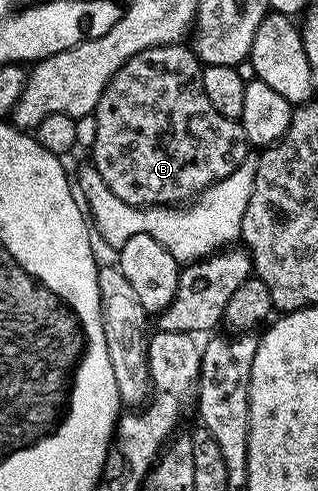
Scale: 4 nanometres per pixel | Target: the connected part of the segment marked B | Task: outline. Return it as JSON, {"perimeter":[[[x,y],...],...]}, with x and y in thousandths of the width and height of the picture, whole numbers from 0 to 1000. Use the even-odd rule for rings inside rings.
{"perimeter":[[[575,88],[494,92],[406,116],[343,165],[318,206],[299,216],[305,287],[292,301],[292,336],[318,352],[330,377],[409,422],[563,418],[597,409],[682,369],[720,360],[783,312],[761,251],[695,238],[657,208],[638,171],[642,130],[610,102]]]}

